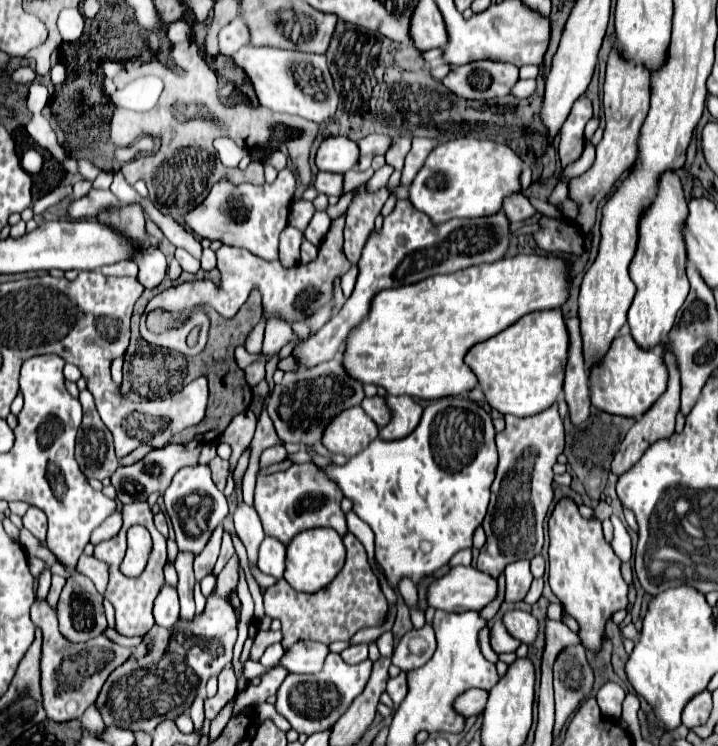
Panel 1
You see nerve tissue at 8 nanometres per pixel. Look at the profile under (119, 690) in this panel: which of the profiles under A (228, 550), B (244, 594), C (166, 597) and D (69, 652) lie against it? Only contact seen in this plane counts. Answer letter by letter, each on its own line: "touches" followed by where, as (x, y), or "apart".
A: touches (225, 564)
B: touches (238, 633)
C: touches (167, 628)
D: touches (109, 675)

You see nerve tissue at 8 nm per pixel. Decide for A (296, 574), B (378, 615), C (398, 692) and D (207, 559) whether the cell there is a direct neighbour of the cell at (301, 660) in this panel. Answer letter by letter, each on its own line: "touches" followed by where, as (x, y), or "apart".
A: apart
B: touches (307, 639)
C: apart
D: apart

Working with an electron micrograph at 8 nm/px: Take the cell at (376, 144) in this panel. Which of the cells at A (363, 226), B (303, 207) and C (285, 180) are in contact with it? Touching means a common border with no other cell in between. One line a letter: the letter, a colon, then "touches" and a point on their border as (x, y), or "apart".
A: apart
B: apart
C: apart

